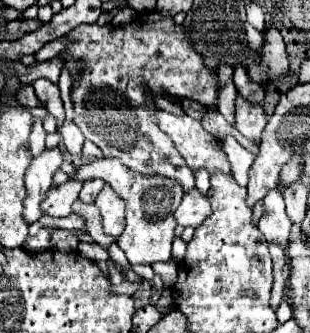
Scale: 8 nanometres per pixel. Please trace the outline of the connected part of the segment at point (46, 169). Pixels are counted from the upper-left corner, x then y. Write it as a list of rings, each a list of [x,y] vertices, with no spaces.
[[[45,149],[39,157],[33,159],[31,167],[25,173],[25,185],[27,185],[27,199],[25,199],[25,221],[31,225],[35,223],[43,213],[39,209],[41,201],[45,199],[49,187],[53,185],[53,173],[61,167],[63,153],[55,149]]]

